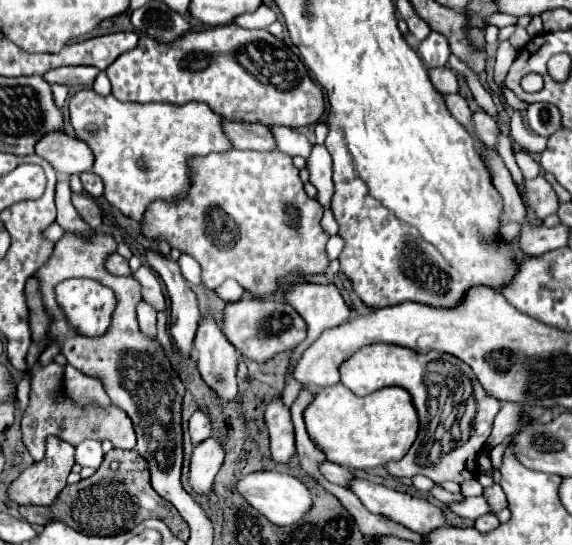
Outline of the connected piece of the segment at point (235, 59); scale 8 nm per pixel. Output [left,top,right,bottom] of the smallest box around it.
[108,24,324,128]

